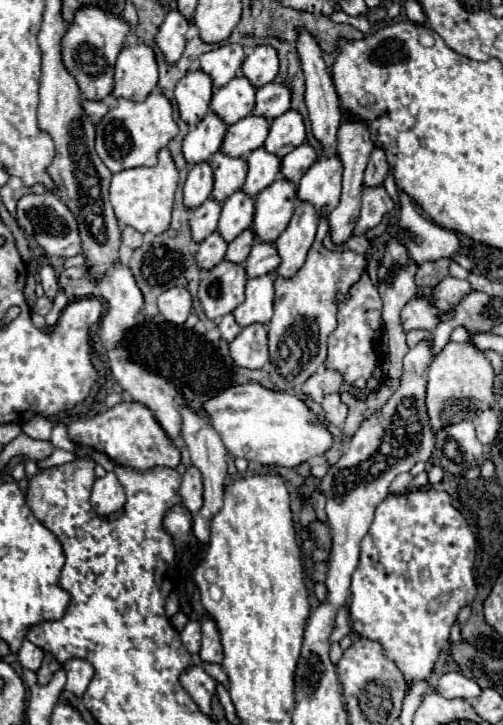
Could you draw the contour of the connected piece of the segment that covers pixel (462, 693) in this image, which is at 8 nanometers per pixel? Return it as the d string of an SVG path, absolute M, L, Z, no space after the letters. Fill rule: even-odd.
M446 672L440 676L438 682L438 694L442 694L444 698L464 698L464 700L476 700L480 696L482 688L474 682L468 680L466 676L462 676L460 672Z

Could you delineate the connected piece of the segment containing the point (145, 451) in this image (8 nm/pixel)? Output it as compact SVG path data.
M120 402L104 414L76 420L68 426L68 436L74 444L90 446L98 452L104 452L112 462L136 470L148 470L152 466L176 468L180 464L180 448L174 446L160 422L156 422L152 410L140 402Z

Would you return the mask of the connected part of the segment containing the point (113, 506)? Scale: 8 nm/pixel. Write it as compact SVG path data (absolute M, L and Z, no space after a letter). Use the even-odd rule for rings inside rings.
M108 472L104 478L98 478L94 482L90 504L92 504L92 508L100 516L114 514L114 512L118 512L126 504L124 486L118 482L118 478L116 478L114 472Z

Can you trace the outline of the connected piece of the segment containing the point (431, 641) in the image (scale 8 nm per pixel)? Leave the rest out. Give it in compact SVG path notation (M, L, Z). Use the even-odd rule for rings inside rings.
M412 490L412 492L404 492L404 494L388 494L388 498L378 504L376 508L376 516L374 516L374 522L370 526L370 532L364 536L362 540L362 552L360 552L360 562L358 562L358 568L354 570L352 574L352 598L350 598L350 620L352 620L352 628L368 638L368 640L376 640L382 644L384 648L384 654L396 662L396 666L402 670L402 674L406 676L408 680L408 686L414 682L414 680L424 680L430 676L440 652L442 652L442 646L448 642L450 638L450 626L454 624L458 612L462 606L470 606L472 600L474 600L474 594L476 594L476 582L474 582L474 574L472 574L472 568L474 568L474 556L476 556L476 538L466 522L466 518L452 506L450 502L450 496L446 492L436 492L436 490L428 490L428 492L420 492L420 490Z

